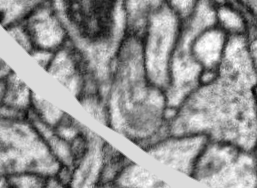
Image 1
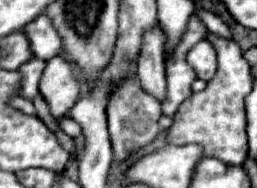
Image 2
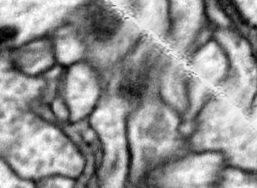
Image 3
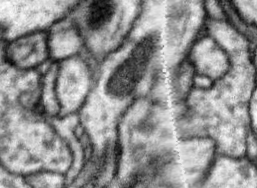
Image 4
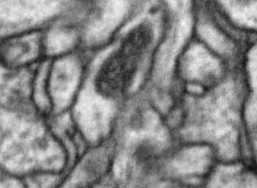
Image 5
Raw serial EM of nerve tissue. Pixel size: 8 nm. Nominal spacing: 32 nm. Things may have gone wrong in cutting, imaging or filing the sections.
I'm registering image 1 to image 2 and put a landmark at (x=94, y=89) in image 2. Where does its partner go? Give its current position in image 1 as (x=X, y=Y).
(x=101, y=80)

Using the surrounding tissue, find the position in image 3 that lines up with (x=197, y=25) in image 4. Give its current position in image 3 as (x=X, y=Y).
(x=199, y=30)

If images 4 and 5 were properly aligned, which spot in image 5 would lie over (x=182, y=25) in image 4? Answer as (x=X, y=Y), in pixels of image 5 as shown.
(x=174, y=31)

